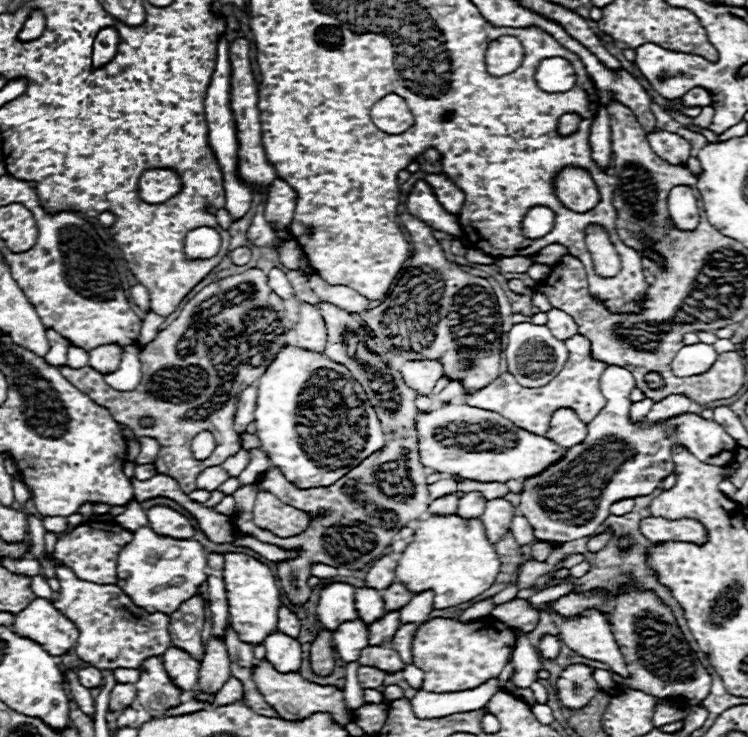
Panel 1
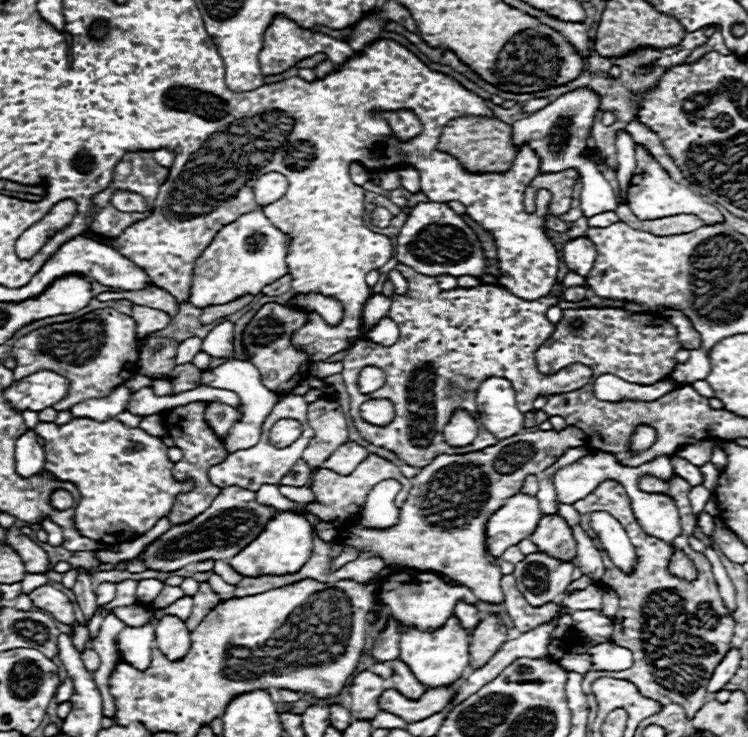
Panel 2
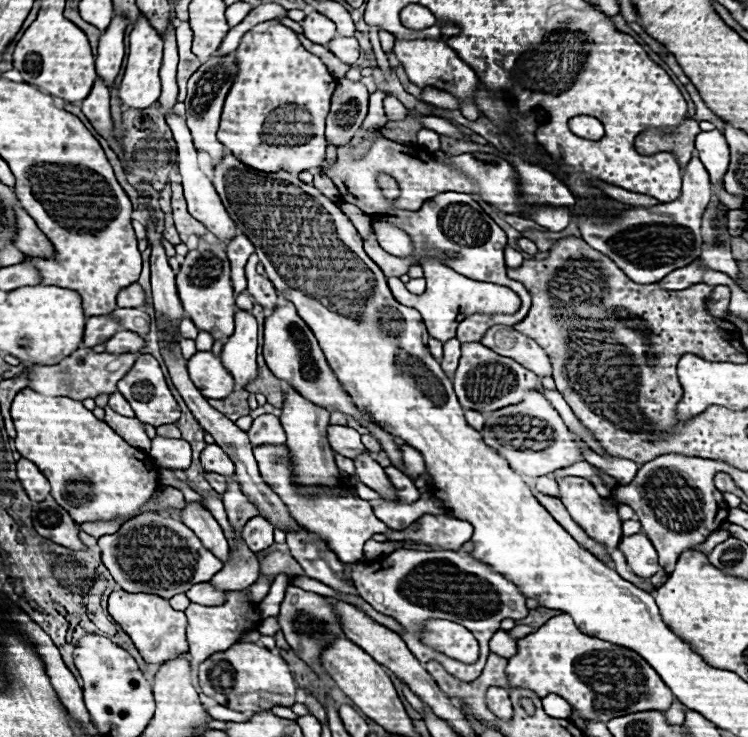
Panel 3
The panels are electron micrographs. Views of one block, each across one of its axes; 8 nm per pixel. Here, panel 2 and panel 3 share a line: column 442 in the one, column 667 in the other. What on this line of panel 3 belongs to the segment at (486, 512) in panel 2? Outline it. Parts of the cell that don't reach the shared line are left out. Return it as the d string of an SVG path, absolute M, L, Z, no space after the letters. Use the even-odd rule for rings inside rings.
M664 454L658 460L640 466L636 478L628 486L616 486L612 490L616 502L634 508L646 536L658 550L660 566L668 574L674 570L674 564L684 550L702 544L728 516L728 504L724 502L722 492L714 486L716 472L718 462L714 460Z

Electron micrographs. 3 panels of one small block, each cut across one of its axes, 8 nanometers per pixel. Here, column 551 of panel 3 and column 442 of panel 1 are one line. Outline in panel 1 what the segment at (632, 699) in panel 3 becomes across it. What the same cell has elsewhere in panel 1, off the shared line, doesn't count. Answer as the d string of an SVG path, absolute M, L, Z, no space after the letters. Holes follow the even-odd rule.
M492 616L468 622L468 624L462 624L450 618L428 620L420 624L412 640L414 666L418 666L424 672L422 688L436 694L476 688L486 680L500 676L506 660L512 656L514 642L516 642L514 630L494 620Z

